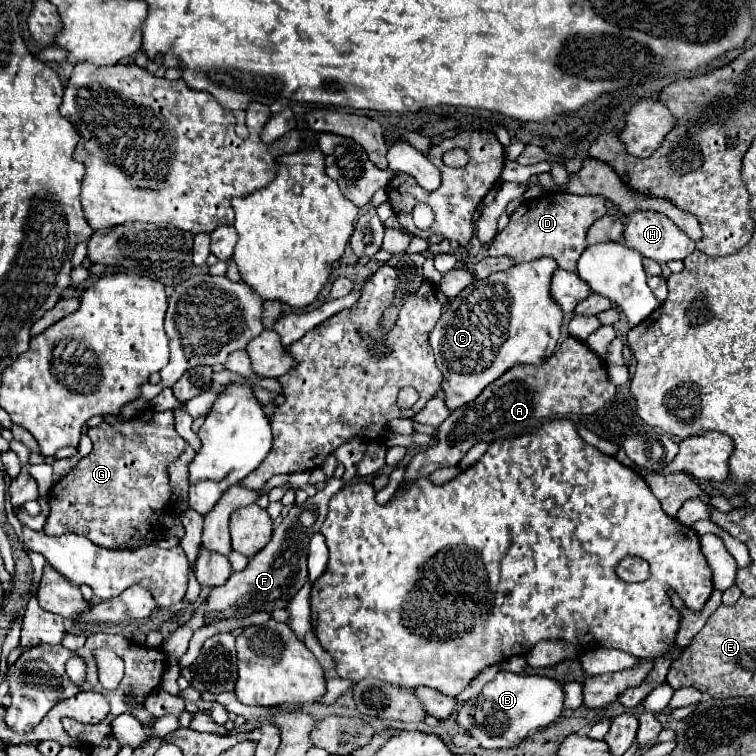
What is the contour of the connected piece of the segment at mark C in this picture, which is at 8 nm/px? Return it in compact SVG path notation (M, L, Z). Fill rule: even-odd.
M538 258L472 282L444 310L430 334L436 366L444 374L442 392L452 411L472 402L514 364L546 362L558 342L564 314L550 294L556 260Z

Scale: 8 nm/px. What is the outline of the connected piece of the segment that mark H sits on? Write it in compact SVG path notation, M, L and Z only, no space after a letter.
M634 212L626 218L626 230L624 230L624 244L630 248L636 248L642 256L656 260L658 264L666 264L670 260L684 260L688 254L692 254L696 248L696 242L684 234L668 216L660 212Z

